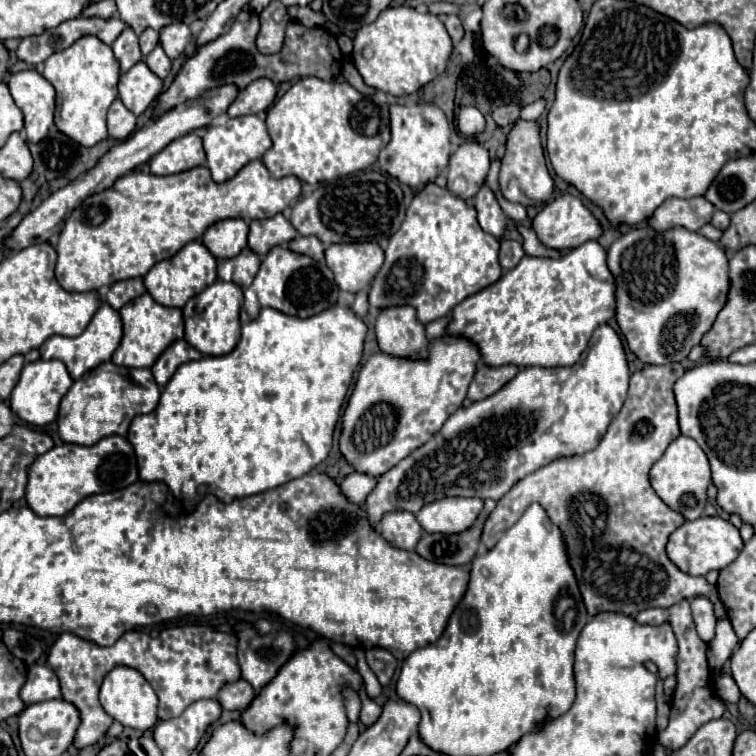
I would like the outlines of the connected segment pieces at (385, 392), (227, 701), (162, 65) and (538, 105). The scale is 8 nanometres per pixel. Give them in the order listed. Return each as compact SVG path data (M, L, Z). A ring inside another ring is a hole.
M452 336L438 338L430 346L428 360L404 360L382 352L372 354L358 374L352 396L342 416L340 452L346 458L346 462L356 472L378 478L384 472L388 472L394 464L398 464L402 458L406 458L412 450L426 444L444 426L448 416L462 406L462 400L466 398L468 386L476 372L478 360L480 360L478 348L472 342L464 338L452 338Z
M246 680L228 682L218 692L218 702L224 710L244 710L254 698L254 688Z
M156 46L146 58L144 58L144 62L148 64L148 68L158 76L158 78L166 78L168 76L168 72L170 72L170 58L164 54L164 50L162 50L162 46Z
M544 98L537 100L536 102L529 104L522 108L519 119L530 121L536 120L545 111L547 101Z

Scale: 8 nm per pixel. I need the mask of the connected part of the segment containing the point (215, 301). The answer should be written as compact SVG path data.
M216 280L212 286L204 288L198 296L186 302L182 308L184 322L186 322L186 340L192 344L198 352L206 356L222 356L232 352L232 348L238 344L240 338L240 306L242 306L244 294L238 284Z

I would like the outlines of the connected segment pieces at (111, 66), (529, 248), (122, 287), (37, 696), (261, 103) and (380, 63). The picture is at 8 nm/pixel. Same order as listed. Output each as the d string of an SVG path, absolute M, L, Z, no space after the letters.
M82 36L70 48L54 52L44 62L44 78L56 88L56 128L82 146L106 140L106 112L118 98L118 76L120 64L116 64L112 48L96 36Z
M522 228L520 234L522 234L522 238L524 238L522 246L524 246L526 256L538 256L538 258L560 258L560 256L562 256L558 250L544 248L544 246L538 242L538 238L536 238L536 234L534 234L532 228Z
M130 278L130 280L112 284L106 294L106 300L108 300L108 304L112 304L112 308L120 310L128 300L132 300L144 292L146 292L146 288L142 284L142 278Z
M46 664L28 666L28 680L26 680L24 688L20 690L20 696L22 696L24 704L62 698L60 684L58 684L58 678L52 672L52 668Z
M270 78L254 80L244 90L240 90L238 98L228 108L228 116L246 116L246 114L258 114L262 110L268 110L268 106L276 98L276 90L278 86Z
M386 8L378 20L358 30L354 38L354 66L364 78L366 86L382 90L392 96L406 96L418 92L424 84L446 70L452 52L452 40L442 20L430 12L420 14L414 8Z

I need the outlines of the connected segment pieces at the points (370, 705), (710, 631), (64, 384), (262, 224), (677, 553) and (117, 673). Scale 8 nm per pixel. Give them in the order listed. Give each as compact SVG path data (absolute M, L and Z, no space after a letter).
M364 690L360 692L360 700L362 700L360 722L362 722L364 726L372 726L372 724L374 724L374 722L380 718L380 714L382 714L382 706L378 706L378 704L376 704L372 698L368 698Z
M706 596L692 598L692 616L696 630L704 642L712 640L714 636L714 626L716 626L716 616L714 616L714 604Z
M60 360L28 362L22 368L20 380L10 394L10 408L28 424L34 424L34 426L50 424L56 418L58 404L70 386L72 386L72 378Z
M276 214L272 218L264 220L252 220L250 222L250 234L248 234L248 246L258 254L264 256L270 248L288 244L296 236L296 228L290 224L290 220L284 214Z
M700 516L696 520L686 520L680 528L676 528L666 544L668 558L686 574L706 576L710 570L726 568L744 546L740 532L720 516Z
M116 666L114 670L110 670L100 686L100 704L102 708L120 724L130 726L134 730L148 730L158 722L156 716L156 706L158 706L158 698L156 692L152 690L152 686L148 684L148 680L130 666Z

